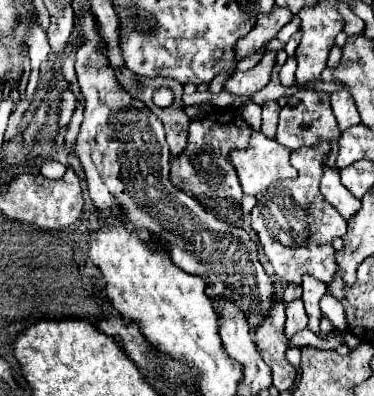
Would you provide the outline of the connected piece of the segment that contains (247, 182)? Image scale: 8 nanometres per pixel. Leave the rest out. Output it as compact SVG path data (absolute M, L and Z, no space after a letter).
M255 131L249 139L249 147L231 151L229 159L237 169L241 189L245 195L257 195L265 191L273 181L297 177L297 169L289 163L291 151L279 145L275 139Z

